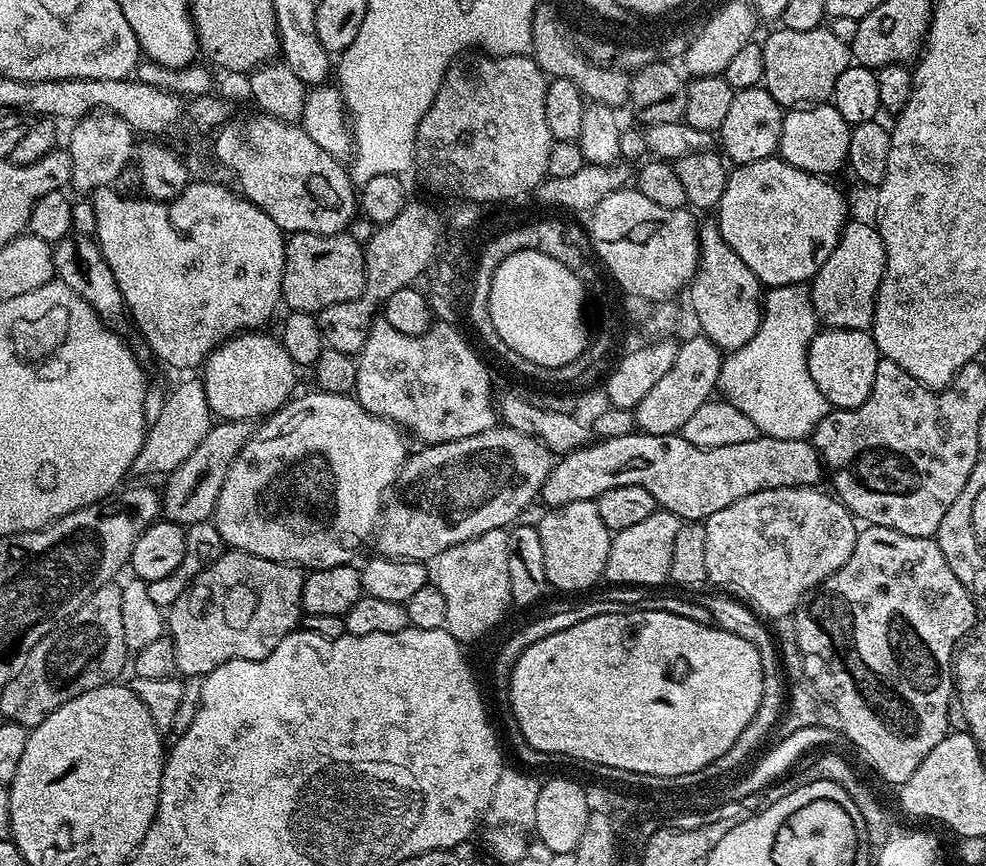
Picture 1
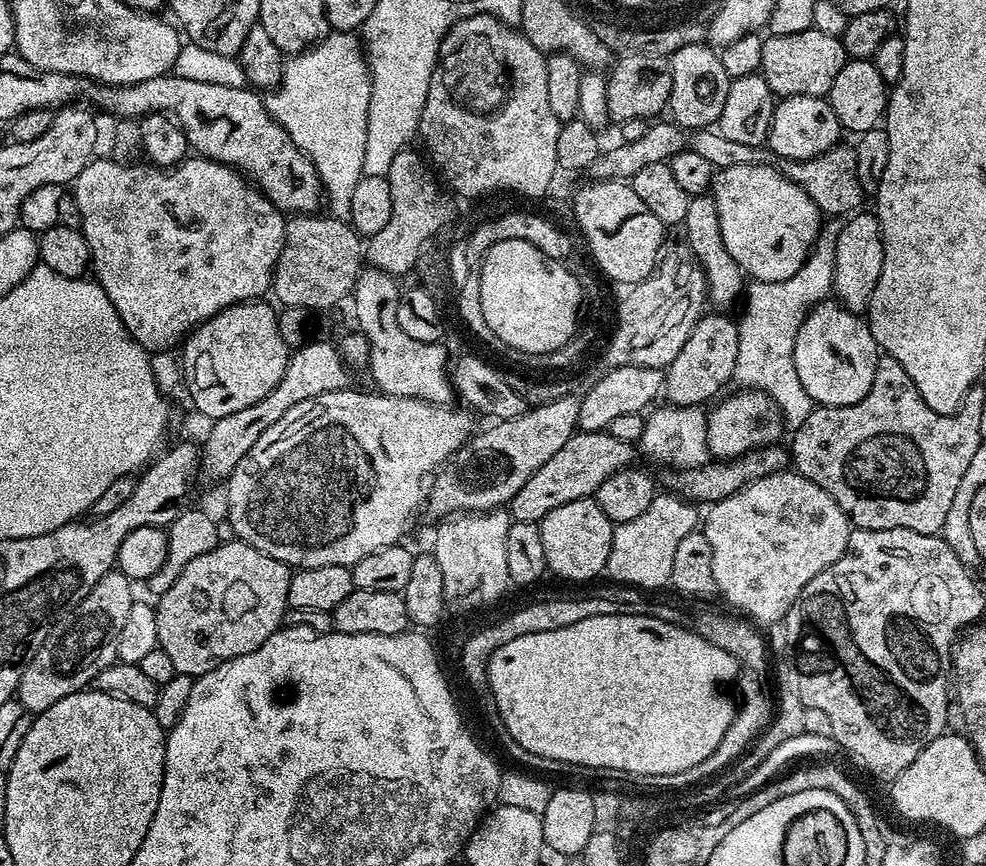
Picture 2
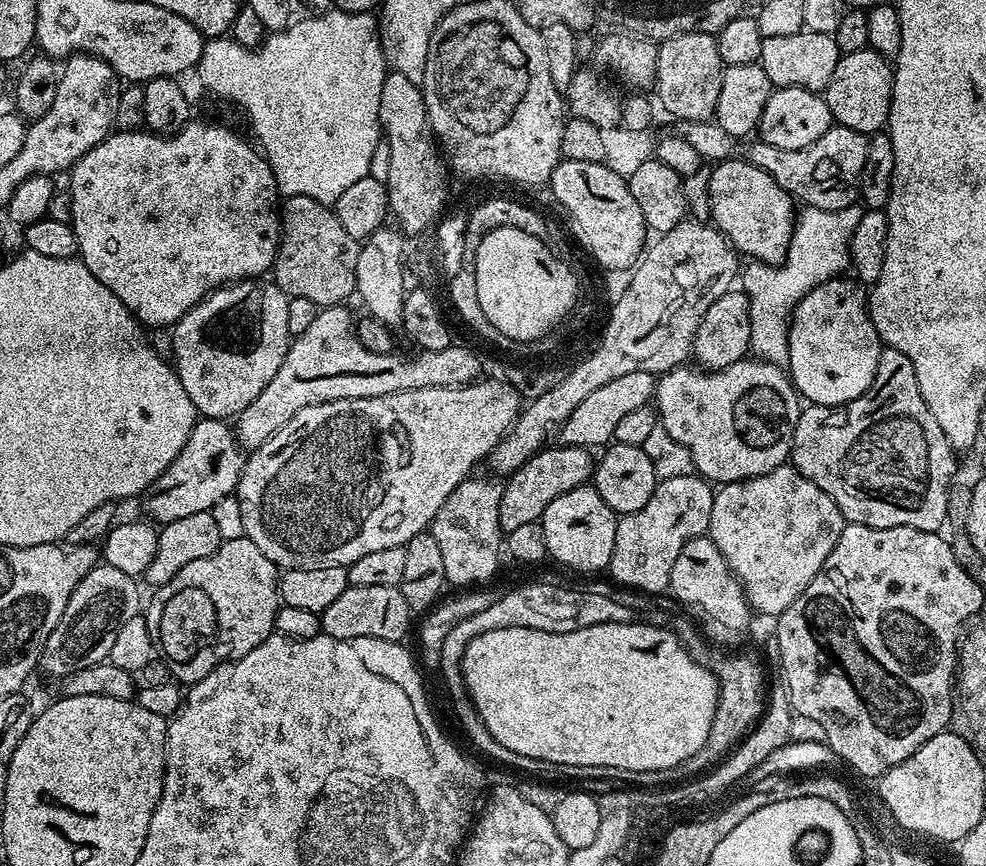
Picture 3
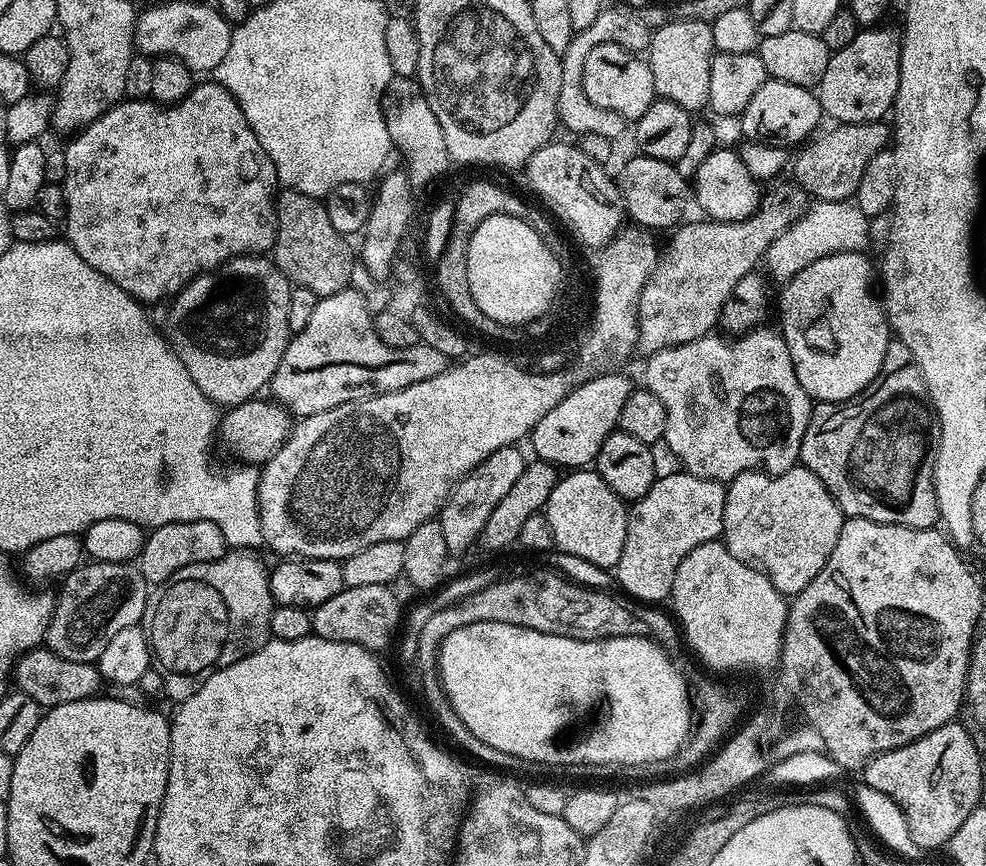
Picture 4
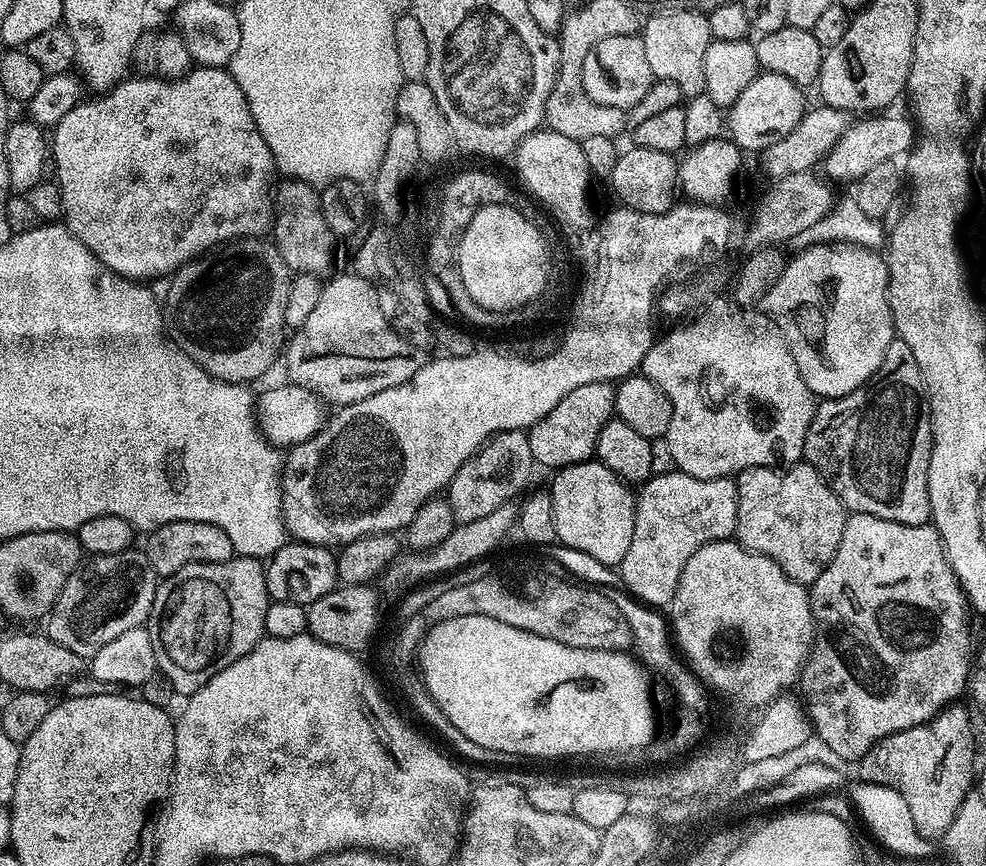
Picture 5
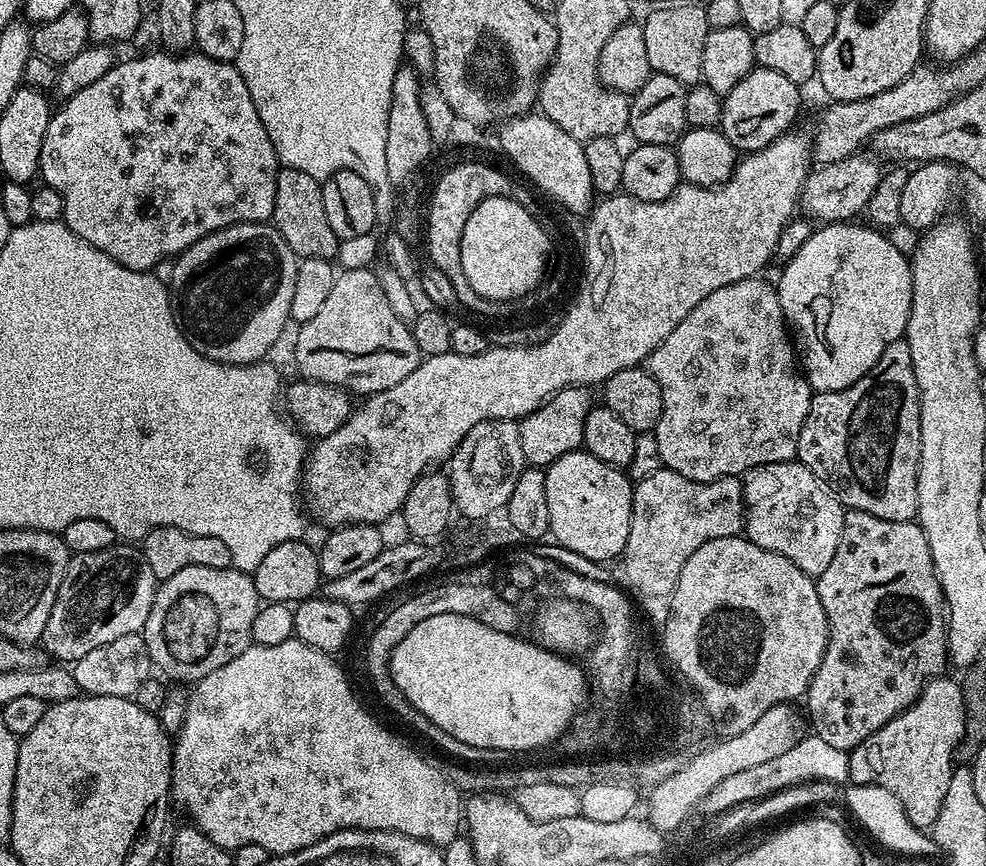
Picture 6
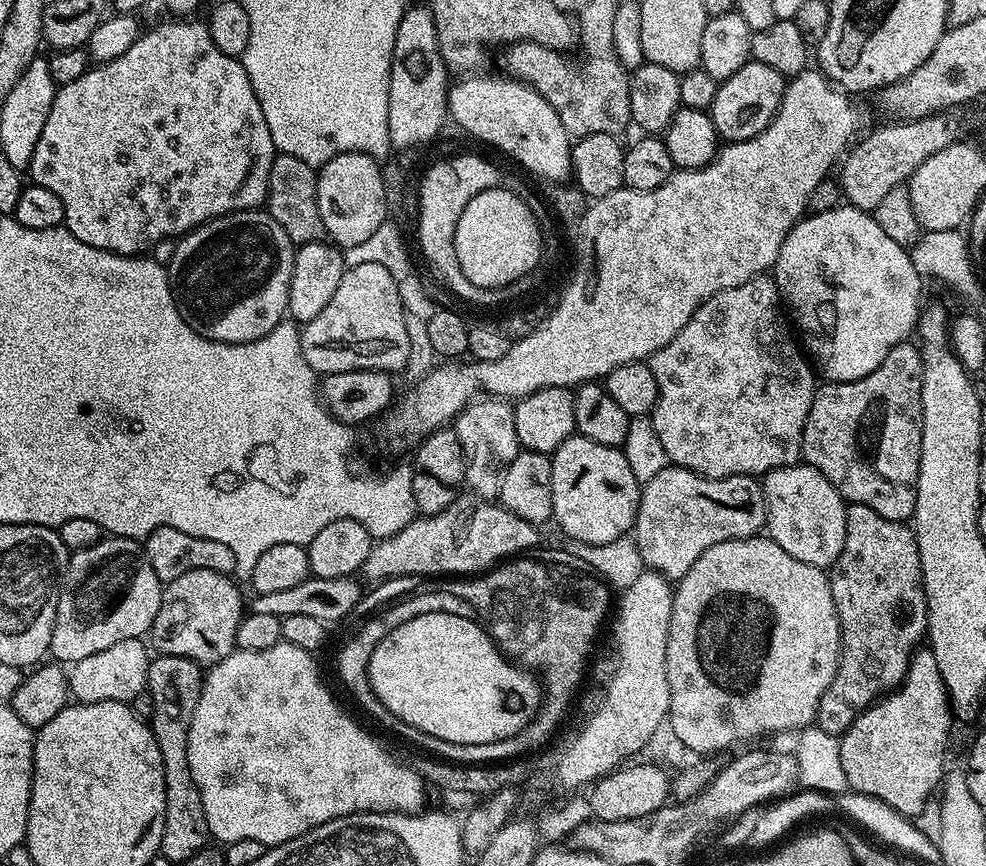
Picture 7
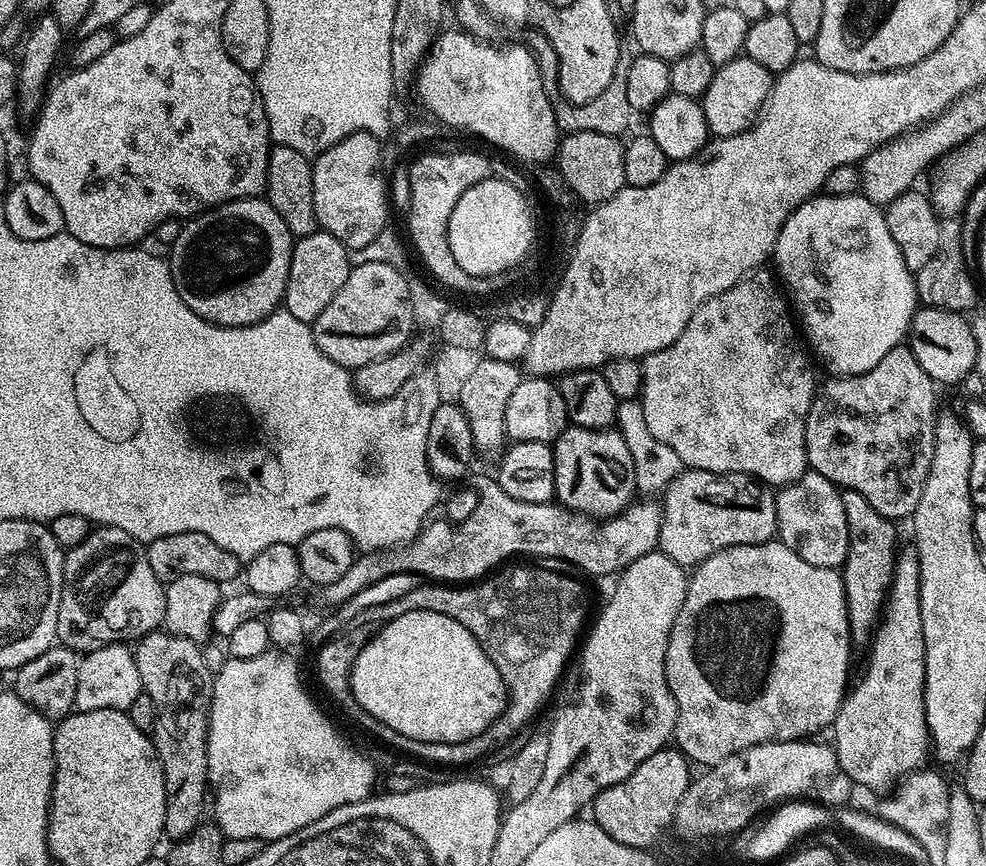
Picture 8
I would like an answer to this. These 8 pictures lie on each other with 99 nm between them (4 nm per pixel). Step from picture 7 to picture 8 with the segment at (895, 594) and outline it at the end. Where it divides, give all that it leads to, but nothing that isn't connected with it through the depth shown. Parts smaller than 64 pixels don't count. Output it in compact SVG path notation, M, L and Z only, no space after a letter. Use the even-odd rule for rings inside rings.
M841 491L842 510L846 510L848 527L848 557L842 565L846 602L848 603L848 625L852 628L853 645L867 645L882 615L888 588L892 584L892 571L896 565L897 525L887 516L878 514L862 494Z

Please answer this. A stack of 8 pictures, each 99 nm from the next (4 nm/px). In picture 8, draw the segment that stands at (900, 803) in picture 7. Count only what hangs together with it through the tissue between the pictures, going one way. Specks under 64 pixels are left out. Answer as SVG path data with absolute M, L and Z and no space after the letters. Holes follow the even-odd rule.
M901 547L896 554L896 565L892 571L892 584L884 601L882 615L872 634L868 652L868 665L864 677L851 685L850 691L840 703L830 732L836 735L834 747L839 771L845 772L853 785L883 793L912 772L925 767L924 759L930 756L930 741L926 726L926 638L922 634L922 610L920 609L920 559L915 547Z

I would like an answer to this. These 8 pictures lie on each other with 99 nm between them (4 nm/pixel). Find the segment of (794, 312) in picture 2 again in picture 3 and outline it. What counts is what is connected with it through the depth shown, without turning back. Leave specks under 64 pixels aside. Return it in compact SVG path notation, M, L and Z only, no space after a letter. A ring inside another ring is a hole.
M859 203L846 206L842 210L818 210L805 207L796 217L796 224L792 227L790 246L786 250L786 258L781 264L761 264L748 262L742 268L742 291L749 298L750 338L749 349L753 357L766 361L768 364L781 366L788 363L788 324L792 320L792 312L818 286L827 280L835 280L840 272L850 264L848 251L850 250L850 238L854 238L854 230L858 222L862 222L862 214L865 209Z

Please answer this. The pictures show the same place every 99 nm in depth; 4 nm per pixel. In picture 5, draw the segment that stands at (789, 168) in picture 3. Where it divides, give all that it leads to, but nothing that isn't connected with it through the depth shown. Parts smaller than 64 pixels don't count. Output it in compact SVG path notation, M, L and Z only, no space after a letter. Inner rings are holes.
M872 114L867 118L857 119L860 120L857 124L856 121L849 123L842 138L838 138L838 142L822 161L822 169L824 168L825 172L823 175L829 181L849 180L849 182L855 182L861 180L870 170L874 170L874 166L878 166L878 162L886 162L899 157L913 147L913 121L911 119L903 120L900 116L888 115L892 114Z

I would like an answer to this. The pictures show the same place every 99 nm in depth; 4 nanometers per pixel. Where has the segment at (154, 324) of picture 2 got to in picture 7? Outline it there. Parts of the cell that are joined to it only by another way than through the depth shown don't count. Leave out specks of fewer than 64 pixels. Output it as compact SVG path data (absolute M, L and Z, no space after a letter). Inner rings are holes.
M172 18L155 28L149 28L139 36L134 46L130 46L130 50L126 50L126 54L122 54L122 58L96 64L89 67L82 78L74 78L74 82L59 85L54 106L50 106L50 118L46 118L46 126L42 126L42 138L38 138L38 146L34 146L30 173L35 183L46 186L46 190L54 190L54 194L62 198L63 227L68 228L74 238L95 248L116 252L119 256L139 256L163 239L179 238L199 224L231 212L241 212L247 208L259 209L267 201L270 166L278 154L270 138L270 126L266 126L262 106L258 106L254 86L250 86L250 78L243 63L235 56L222 54L222 50L218 50L212 40L211 27L205 21L203 24L196 19Z

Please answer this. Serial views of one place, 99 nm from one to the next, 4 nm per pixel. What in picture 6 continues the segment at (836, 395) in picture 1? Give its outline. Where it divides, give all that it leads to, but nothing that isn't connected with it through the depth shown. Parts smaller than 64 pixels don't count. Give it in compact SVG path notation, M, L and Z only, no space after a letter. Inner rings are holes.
M824 222L810 234L802 248L793 257L790 257L783 265L780 272L780 284L775 285L776 296L782 306L782 314L790 325L790 336L794 341L795 351L798 353L799 363L802 365L804 379L807 380L813 393L833 392L834 390L846 390L858 382L872 369L882 358L882 350L890 346L890 342L901 339L908 331L908 319L910 318L910 306L912 305L912 265L909 257L894 246L891 239L883 231L860 222Z

